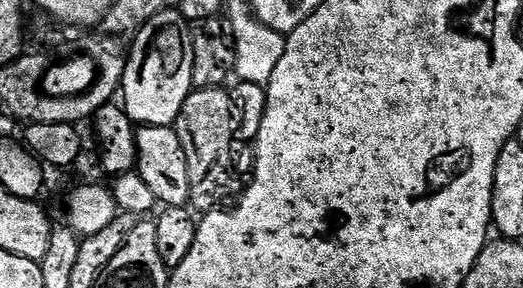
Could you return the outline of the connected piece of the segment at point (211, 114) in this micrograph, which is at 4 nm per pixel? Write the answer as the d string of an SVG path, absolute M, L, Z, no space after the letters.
M203 87L190 91L187 101L183 101L175 130L179 141L183 141L183 153L187 153L191 185L199 185L209 167L215 166L215 161L226 158L225 150L237 139L237 121L233 96L225 87Z

